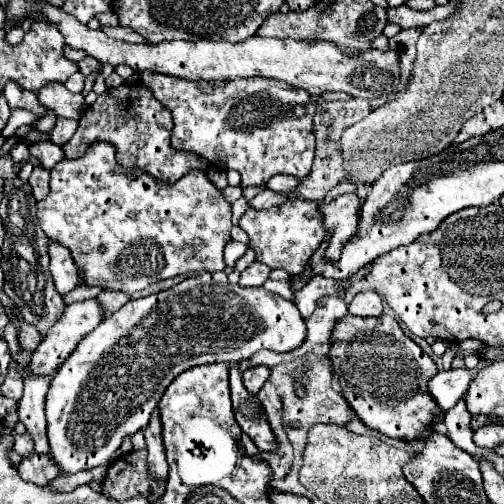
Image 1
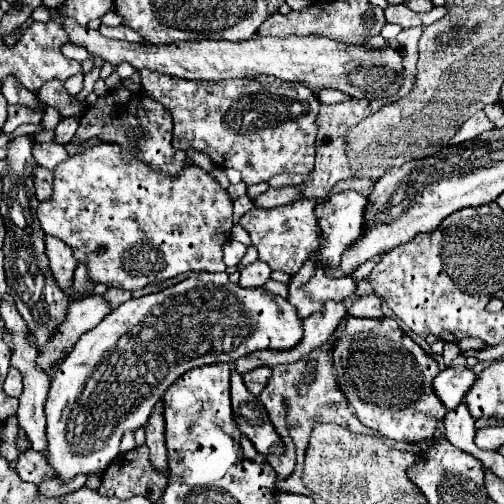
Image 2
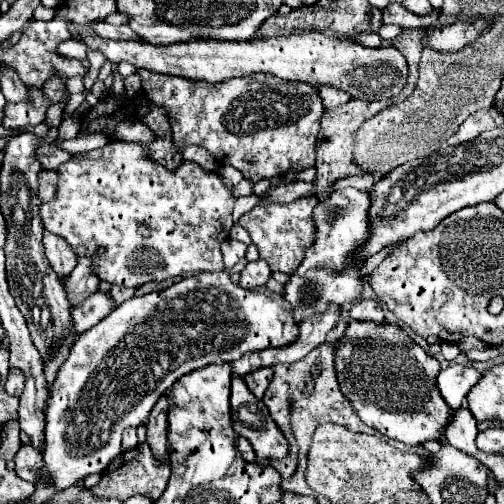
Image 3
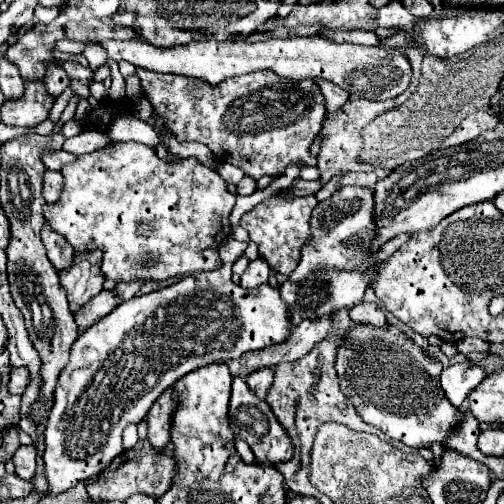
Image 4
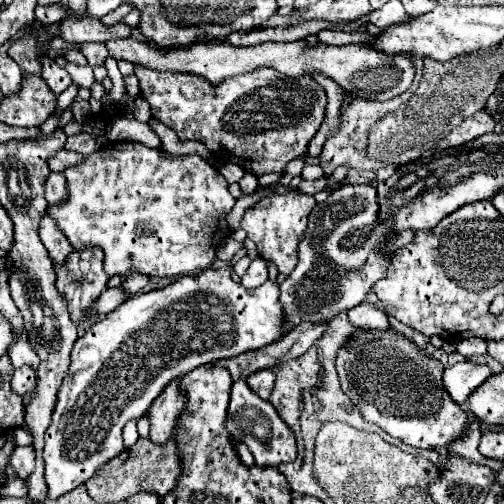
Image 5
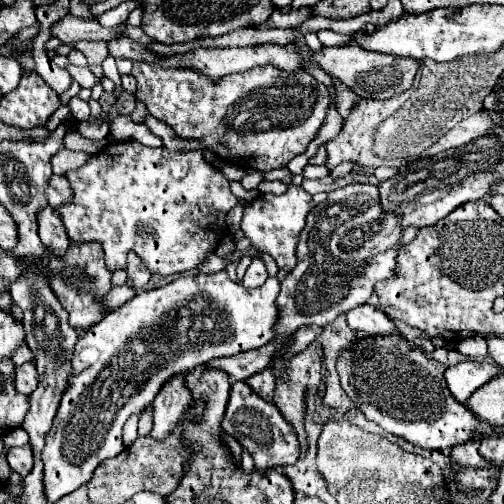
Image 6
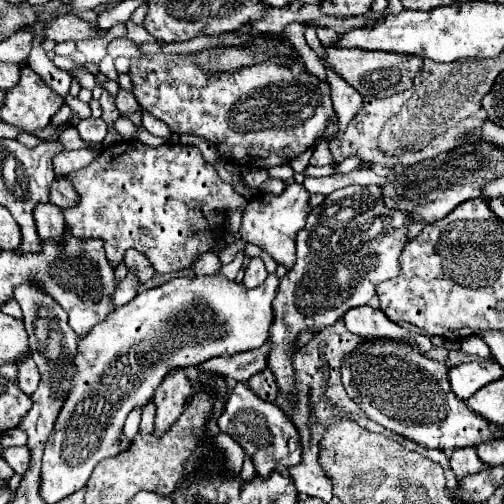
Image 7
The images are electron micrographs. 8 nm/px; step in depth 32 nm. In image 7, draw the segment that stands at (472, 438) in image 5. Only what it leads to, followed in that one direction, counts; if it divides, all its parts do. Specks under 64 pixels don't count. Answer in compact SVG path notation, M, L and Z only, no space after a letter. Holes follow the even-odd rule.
M460 448L460 450L454 450L454 454L450 458L450 464L452 464L452 470L456 472L456 480L458 482L464 476L468 476L468 474L480 472L480 470L488 467L484 462L480 462L480 458L476 456L476 448Z

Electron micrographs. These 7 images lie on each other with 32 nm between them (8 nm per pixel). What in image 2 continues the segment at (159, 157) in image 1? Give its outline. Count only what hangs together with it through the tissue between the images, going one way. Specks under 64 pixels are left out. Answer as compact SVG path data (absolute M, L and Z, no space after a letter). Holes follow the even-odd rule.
M124 86L120 90L108 92L106 96L100 96L98 102L90 108L86 108L84 116L80 118L80 128L78 128L78 140L88 140L92 136L102 138L104 142L116 142L120 146L134 144L140 148L138 158L146 162L152 168L160 168L172 176L180 174L180 170L186 166L186 152L176 150L172 146L172 118L170 112L164 110L158 102L148 98L146 94L130 94ZM122 126L142 126L146 130L146 138L140 140L130 140L124 136Z

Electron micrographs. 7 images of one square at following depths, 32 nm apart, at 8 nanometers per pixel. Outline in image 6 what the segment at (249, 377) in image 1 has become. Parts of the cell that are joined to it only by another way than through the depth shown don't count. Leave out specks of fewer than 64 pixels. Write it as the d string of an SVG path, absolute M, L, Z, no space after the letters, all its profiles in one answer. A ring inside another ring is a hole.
M266 368L264 372L258 372L254 376L250 376L246 380L246 384L250 384L250 388L262 398L262 400L268 400L272 402L274 398L274 392L276 392L276 378L274 378L274 372L270 368Z

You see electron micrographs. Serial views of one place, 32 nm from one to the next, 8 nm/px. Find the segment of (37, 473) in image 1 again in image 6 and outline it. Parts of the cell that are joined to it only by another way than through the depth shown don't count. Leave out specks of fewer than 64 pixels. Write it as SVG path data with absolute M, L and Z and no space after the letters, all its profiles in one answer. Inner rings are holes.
M22 446L22 448L10 448L6 452L6 460L14 472L20 476L26 476L32 470L32 448Z

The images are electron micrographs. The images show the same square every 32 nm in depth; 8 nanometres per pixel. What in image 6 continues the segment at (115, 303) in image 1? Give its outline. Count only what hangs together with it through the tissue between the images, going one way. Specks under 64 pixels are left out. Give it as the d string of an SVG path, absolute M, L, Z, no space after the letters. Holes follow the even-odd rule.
M128 252L128 266L130 266L130 272L128 272L128 282L140 290L152 276L152 272L148 272L144 268L144 264L140 264L140 256L136 256L134 252Z

